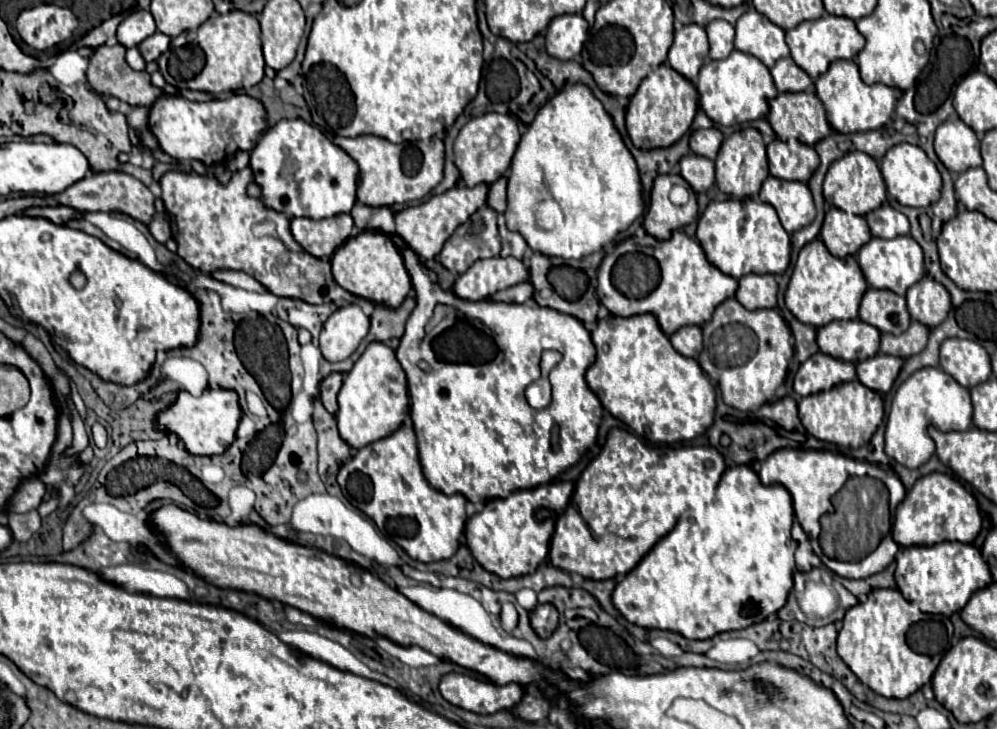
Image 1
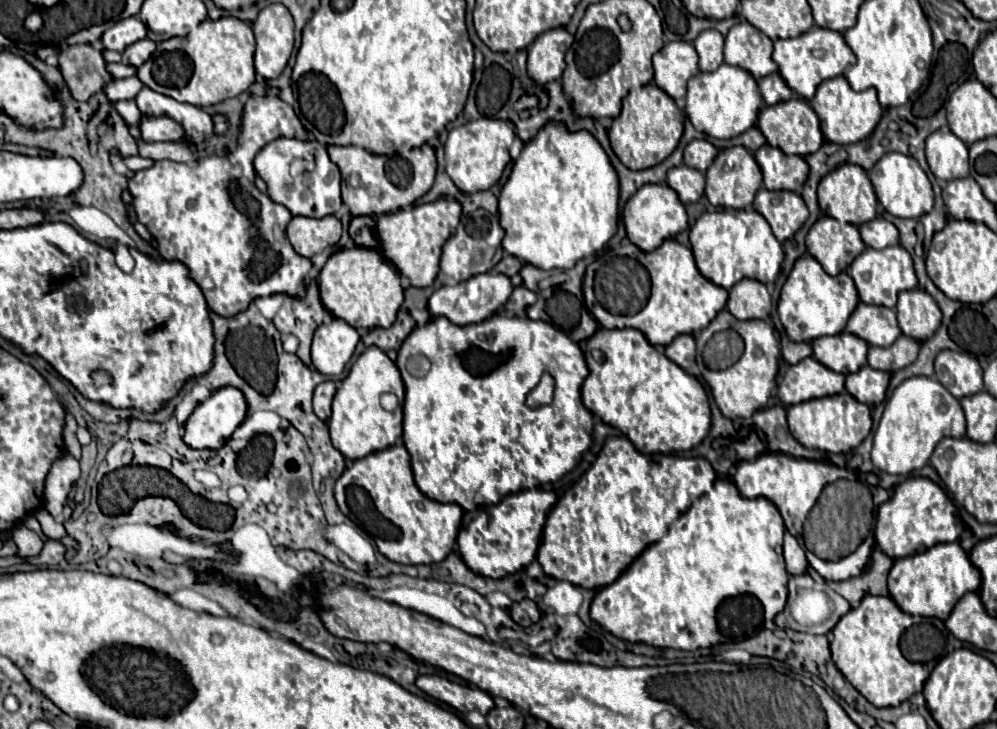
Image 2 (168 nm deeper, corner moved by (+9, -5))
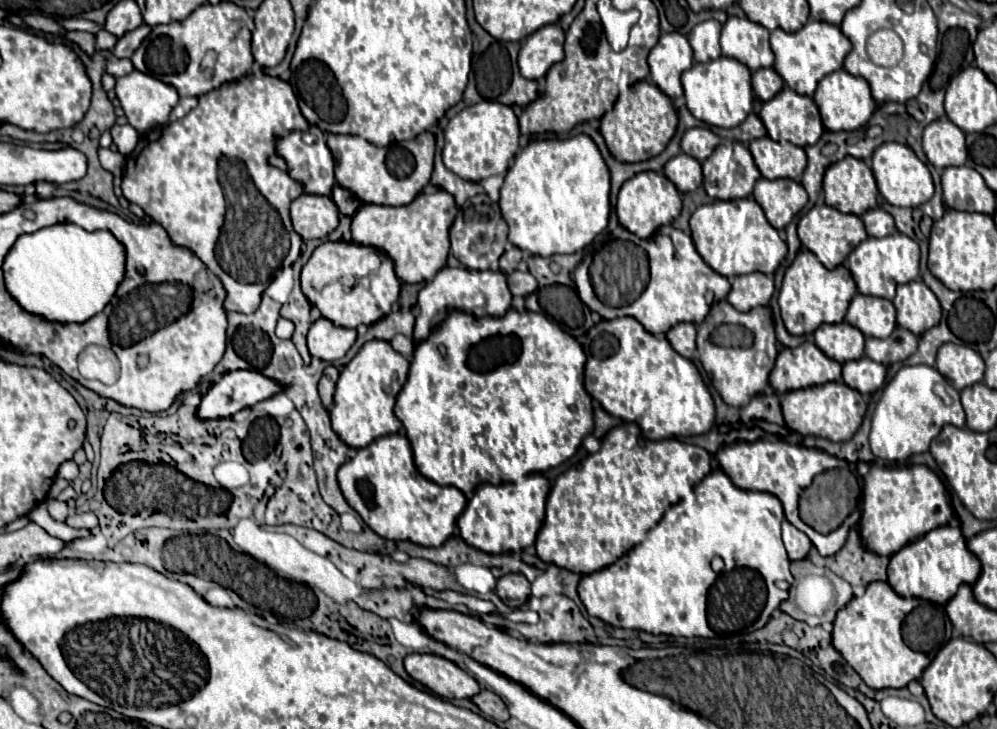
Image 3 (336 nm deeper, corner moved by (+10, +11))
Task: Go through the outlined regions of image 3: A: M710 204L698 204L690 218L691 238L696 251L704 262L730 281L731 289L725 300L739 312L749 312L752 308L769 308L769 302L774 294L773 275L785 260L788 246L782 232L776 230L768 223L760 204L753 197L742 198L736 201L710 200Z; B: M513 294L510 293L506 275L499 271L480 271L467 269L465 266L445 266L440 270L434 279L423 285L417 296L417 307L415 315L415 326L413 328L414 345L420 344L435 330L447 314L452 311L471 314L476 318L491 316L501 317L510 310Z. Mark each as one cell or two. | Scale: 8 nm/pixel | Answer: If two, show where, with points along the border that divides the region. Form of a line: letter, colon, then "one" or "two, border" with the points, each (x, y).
A: two, border (772, 277), (760, 271), (753, 271), (751, 273), (735, 275), (729, 279)
B: one

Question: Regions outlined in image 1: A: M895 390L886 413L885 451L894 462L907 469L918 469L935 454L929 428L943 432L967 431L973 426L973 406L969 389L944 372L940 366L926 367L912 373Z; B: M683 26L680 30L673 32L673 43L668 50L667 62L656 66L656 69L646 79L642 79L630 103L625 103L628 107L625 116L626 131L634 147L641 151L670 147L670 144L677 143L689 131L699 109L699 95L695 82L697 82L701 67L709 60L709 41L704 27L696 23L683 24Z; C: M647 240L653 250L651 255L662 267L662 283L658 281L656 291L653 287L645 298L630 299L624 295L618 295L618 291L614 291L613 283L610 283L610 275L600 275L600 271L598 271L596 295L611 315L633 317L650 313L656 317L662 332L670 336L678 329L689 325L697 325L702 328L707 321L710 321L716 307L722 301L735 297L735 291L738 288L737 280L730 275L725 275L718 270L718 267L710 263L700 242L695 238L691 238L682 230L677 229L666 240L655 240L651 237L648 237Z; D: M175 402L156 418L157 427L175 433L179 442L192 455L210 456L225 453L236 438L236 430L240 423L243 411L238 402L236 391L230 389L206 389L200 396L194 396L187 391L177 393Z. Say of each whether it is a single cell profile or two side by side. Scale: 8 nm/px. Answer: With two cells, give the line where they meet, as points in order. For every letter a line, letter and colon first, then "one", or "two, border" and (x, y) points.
A: one
B: two, border (665, 63), (680, 73), (694, 84)
C: one
D: one

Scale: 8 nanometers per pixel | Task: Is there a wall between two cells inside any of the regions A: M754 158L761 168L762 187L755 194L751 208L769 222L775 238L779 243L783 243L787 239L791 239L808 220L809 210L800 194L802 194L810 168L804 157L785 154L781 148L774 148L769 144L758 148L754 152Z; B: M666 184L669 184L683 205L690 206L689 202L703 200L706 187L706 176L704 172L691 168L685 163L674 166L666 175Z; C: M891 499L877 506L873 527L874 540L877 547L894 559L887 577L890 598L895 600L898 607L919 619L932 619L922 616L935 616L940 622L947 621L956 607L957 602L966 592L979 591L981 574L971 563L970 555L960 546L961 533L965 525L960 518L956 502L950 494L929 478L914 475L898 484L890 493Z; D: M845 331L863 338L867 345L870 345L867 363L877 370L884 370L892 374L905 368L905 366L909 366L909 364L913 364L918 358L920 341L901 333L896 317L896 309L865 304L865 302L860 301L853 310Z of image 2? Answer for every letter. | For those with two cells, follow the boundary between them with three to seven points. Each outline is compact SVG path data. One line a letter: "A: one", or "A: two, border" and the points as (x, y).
A: two, border (762, 187), (768, 189), (788, 189), (799, 195)
B: one
C: two, border (959, 541), (935, 543), (922, 551), (894, 559)
D: two, border (901, 335), (888, 345), (870, 346)

